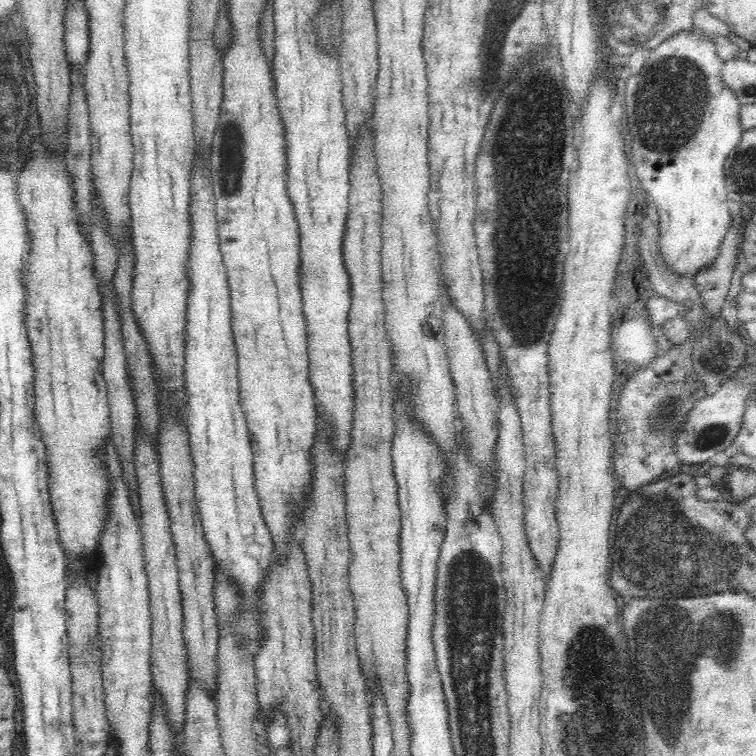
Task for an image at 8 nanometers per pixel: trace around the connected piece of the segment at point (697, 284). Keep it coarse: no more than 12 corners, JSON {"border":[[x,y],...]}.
{"border":[[740,216],[731,218],[719,256],[693,278],[709,318],[720,312],[740,260]]}

